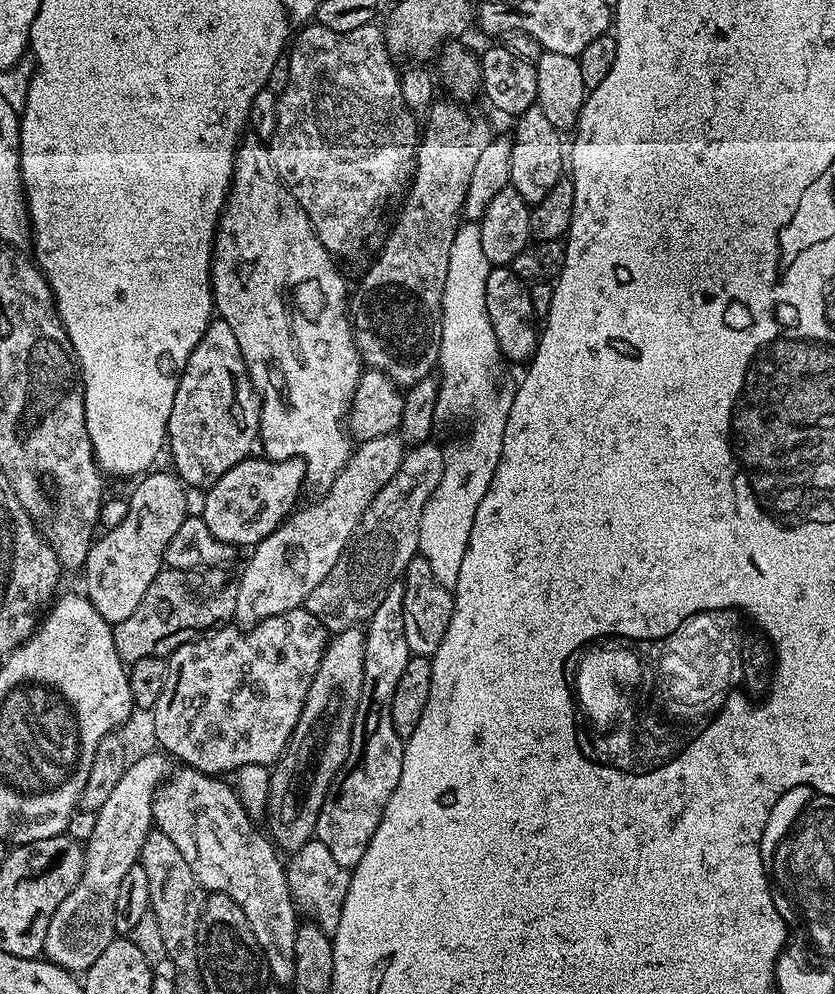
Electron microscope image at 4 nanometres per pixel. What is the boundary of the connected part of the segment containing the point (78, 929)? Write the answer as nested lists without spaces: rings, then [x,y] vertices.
[[[155,750],[146,754],[144,758],[139,758],[138,762],[127,765],[109,798],[95,811],[94,834],[90,834],[86,842],[82,878],[78,886],[70,890],[62,906],[54,910],[54,918],[49,919],[50,926],[46,930],[43,955],[50,958],[53,964],[59,964],[61,968],[67,968],[73,974],[83,974],[87,968],[94,966],[94,961],[102,955],[102,950],[106,950],[106,946],[110,946],[110,942],[117,939],[114,918],[122,878],[126,878],[126,870],[130,870],[130,866],[138,863],[144,840],[148,833],[153,831],[152,797],[155,796],[156,789],[160,787],[169,771],[168,763],[170,763],[169,757],[163,751]]]

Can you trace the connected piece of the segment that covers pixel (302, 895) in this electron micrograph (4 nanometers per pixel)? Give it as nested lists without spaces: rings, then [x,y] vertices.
[[[313,838],[287,857],[286,871],[293,904],[303,915],[305,912],[308,915],[305,917],[316,923],[327,936],[335,936],[342,918],[342,902],[346,902],[346,890],[350,886],[349,869],[338,866],[330,850],[326,850],[320,840]]]

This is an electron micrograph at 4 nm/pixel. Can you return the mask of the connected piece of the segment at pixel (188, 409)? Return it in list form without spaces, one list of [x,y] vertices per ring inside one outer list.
[[[213,319],[188,355],[174,394],[166,437],[167,451],[172,451],[171,467],[189,489],[207,489],[226,470],[249,459],[248,451],[257,447],[259,435],[260,397],[248,377],[238,338],[225,320]]]

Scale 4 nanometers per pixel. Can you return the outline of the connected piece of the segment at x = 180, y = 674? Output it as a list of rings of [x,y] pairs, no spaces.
[[[301,606],[283,612],[277,616],[271,616],[265,620],[259,620],[257,624],[251,625],[247,630],[243,627],[220,626],[199,638],[189,640],[187,644],[178,646],[167,657],[168,673],[166,674],[166,686],[162,686],[162,694],[158,702],[153,706],[155,733],[157,734],[158,745],[169,757],[180,759],[181,765],[193,768],[199,772],[205,772],[208,776],[217,778],[223,777],[224,772],[235,774],[240,771],[242,766],[251,764],[262,764],[265,766],[274,766],[280,761],[280,755],[286,750],[286,746],[292,741],[294,726],[298,726],[298,718],[302,714],[302,706],[306,702],[306,694],[314,682],[314,674],[318,674],[318,666],[324,657],[324,650],[328,647],[330,633],[319,618],[310,614],[308,609]]]

